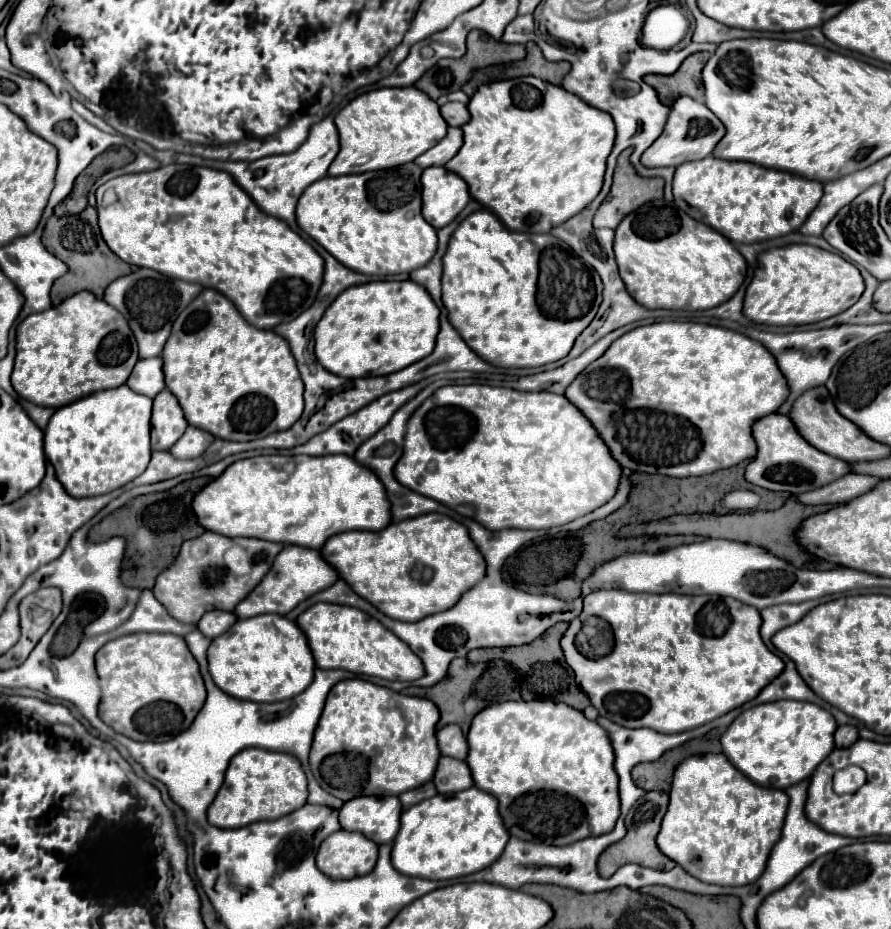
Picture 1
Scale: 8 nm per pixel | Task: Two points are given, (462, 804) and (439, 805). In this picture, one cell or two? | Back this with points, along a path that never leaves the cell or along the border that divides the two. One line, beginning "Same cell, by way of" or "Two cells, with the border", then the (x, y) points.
Same cell, by way of (451, 804)

